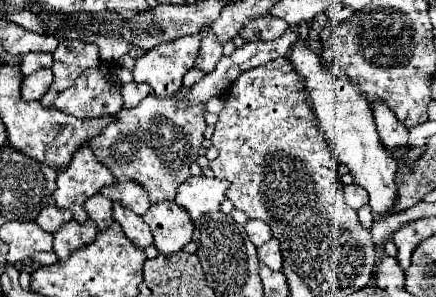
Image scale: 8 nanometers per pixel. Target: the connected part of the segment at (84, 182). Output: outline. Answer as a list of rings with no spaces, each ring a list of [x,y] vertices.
[[[80,147],[70,165],[58,173],[56,179],[56,191],[52,195],[54,205],[66,207],[74,213],[74,219],[78,223],[84,223],[88,219],[84,211],[84,201],[92,195],[96,195],[102,187],[112,185],[116,179],[92,153],[90,147]]]

